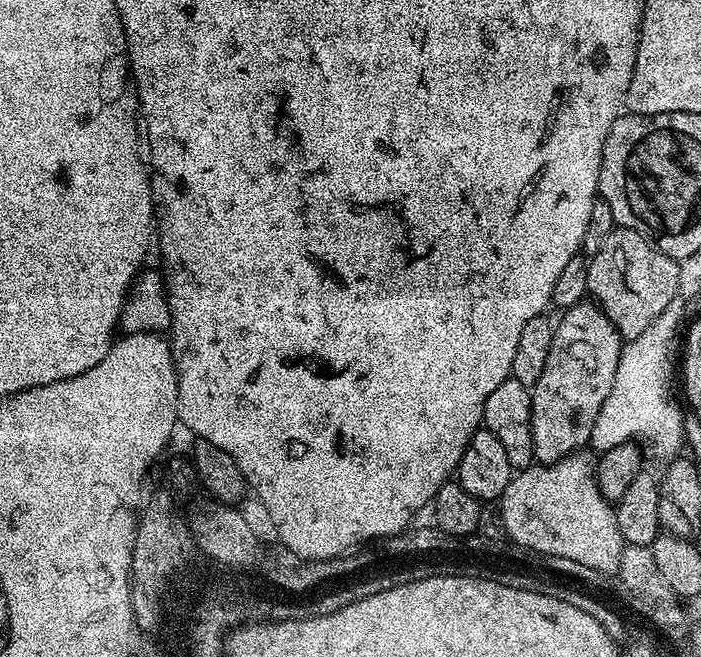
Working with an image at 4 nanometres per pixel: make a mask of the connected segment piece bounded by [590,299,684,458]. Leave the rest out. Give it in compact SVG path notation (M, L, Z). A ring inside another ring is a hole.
M679 299L670 302L638 338L627 341L620 349L618 370L614 370L614 382L610 386L610 394L606 394L606 402L602 402L602 410L598 410L598 418L594 422L594 430L590 441L597 453L603 454L614 450L620 444L639 442L641 445L652 444L652 452L656 456L675 457L680 443L684 440L684 416L672 397L672 352L668 347L676 340L676 331L680 328L680 315L683 314L683 303Z

